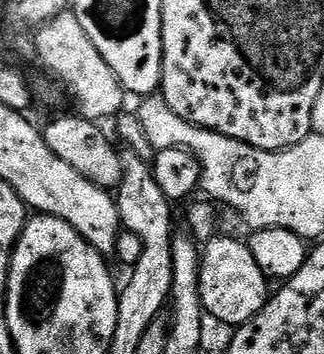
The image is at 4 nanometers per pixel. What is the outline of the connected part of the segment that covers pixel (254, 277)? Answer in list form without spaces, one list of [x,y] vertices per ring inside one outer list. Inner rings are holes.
[[[216,235],[201,249],[199,262],[199,294],[204,314],[208,318],[216,317],[223,325],[238,327],[244,325],[253,315],[261,312],[268,303],[269,278],[258,266],[246,240]]]

